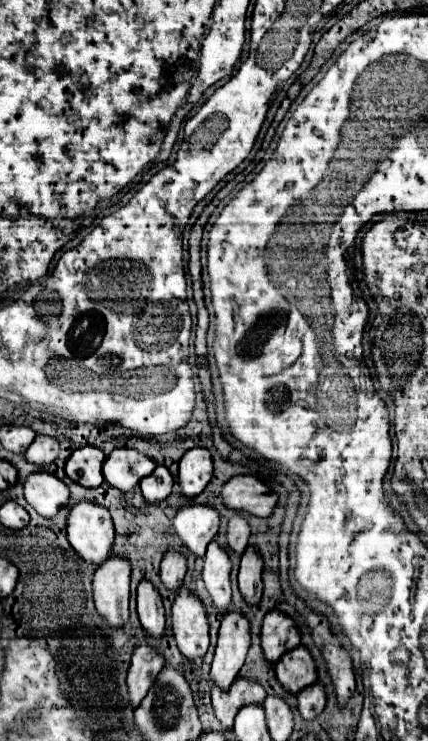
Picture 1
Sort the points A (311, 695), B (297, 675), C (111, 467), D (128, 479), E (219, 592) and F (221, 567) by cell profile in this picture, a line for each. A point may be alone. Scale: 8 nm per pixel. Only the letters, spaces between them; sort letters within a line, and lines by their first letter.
A
B
C D
E F

